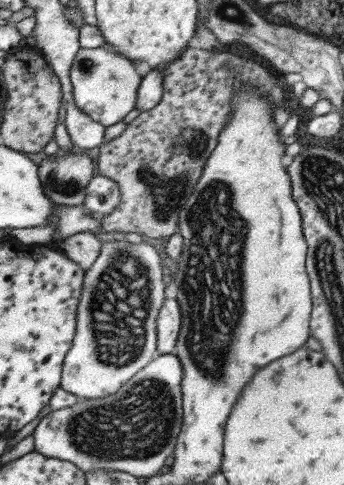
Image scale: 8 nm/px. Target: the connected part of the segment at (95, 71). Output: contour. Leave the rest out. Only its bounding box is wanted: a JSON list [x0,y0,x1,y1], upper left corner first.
[69,46,140,127]

